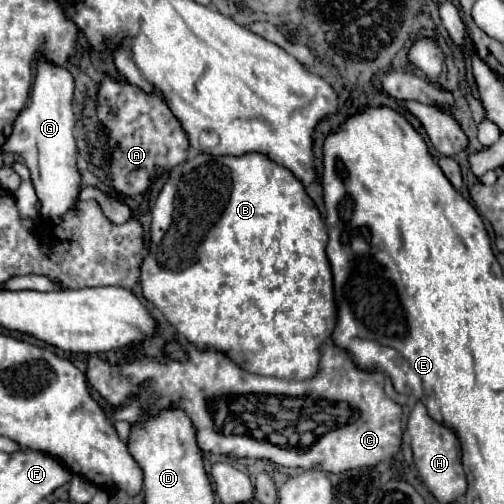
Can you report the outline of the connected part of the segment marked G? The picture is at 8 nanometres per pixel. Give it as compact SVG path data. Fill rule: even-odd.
M51 63L37 65L37 73L31 85L31 103L13 123L13 133L1 147L3 153L19 153L25 165L31 169L37 197L41 199L41 215L51 223L59 223L61 217L75 207L79 197L79 171L75 167L75 139L73 139L73 77L67 69Z

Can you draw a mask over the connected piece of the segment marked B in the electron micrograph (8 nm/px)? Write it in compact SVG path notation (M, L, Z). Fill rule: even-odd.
M207 153L195 155L187 159L183 165L175 167L163 189L157 195L153 207L153 221L151 221L151 241L149 241L149 255L141 265L141 287L143 295L163 313L163 317L177 329L177 335L193 343L195 347L205 347L207 351L221 351L229 355L229 359L237 359L245 371L253 371L257 375L273 375L279 379L309 379L309 375L317 375L317 347L329 341L335 325L337 325L337 307L333 299L333 277L331 267L325 255L329 235L325 223L305 193L303 183L285 167L275 165L261 153L247 153L241 157L213 157Z

